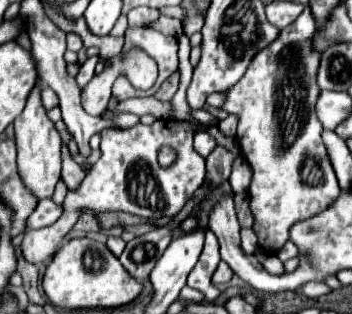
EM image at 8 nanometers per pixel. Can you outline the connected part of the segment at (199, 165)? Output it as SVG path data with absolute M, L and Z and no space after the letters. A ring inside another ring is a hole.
M156 120L152 126L144 126L144 124L136 124L132 128L110 128L110 130L102 130L100 132L100 160L88 170L82 186L76 192L68 192L66 196L66 204L64 204L64 212L62 216L48 228L40 228L40 230L32 230L24 236L22 244L20 244L20 254L26 262L30 264L44 264L60 246L60 242L64 240L64 236L74 228L78 216L82 214L82 210L120 210L120 212L128 212L128 214L136 214L136 216L144 216L144 218L172 218L176 216L184 204L188 202L188 198L202 186L204 178L206 178L206 164L204 158L196 154L196 150L192 148L192 138L198 132L198 128L192 122L184 122L184 120ZM160 146L172 146L178 152L176 162L170 168L162 168L158 164L158 148Z

